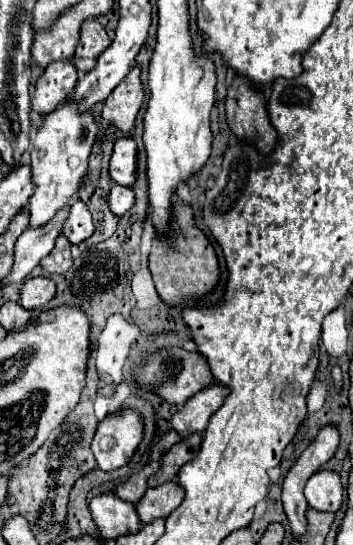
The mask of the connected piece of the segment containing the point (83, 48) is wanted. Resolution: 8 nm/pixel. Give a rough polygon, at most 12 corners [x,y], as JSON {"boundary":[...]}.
{"boundary":[[84,22],[74,54],[80,72],[92,70],[108,46],[102,24]]}

